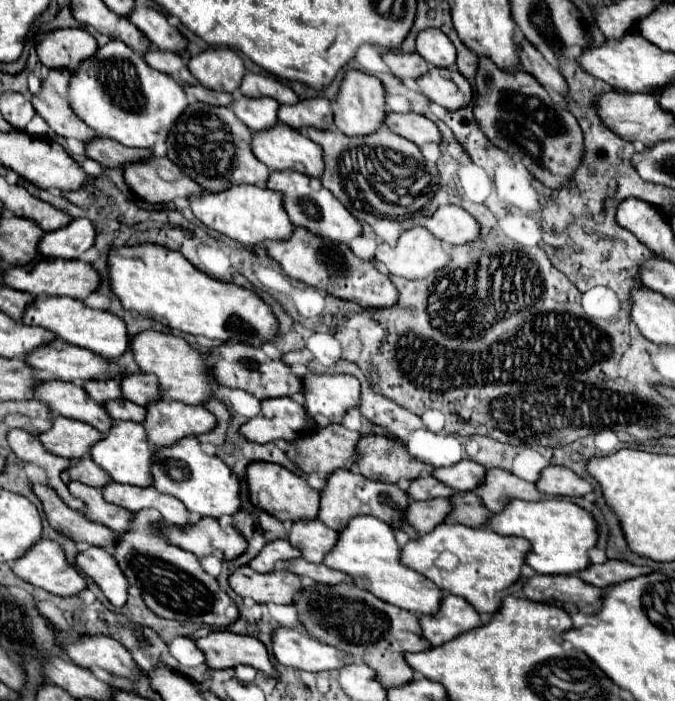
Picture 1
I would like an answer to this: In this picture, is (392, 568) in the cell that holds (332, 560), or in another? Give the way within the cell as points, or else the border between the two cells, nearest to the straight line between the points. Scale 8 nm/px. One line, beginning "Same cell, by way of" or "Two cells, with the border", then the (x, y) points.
Same cell, by way of (378, 567)

